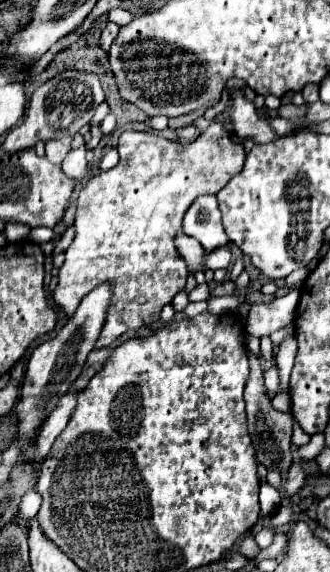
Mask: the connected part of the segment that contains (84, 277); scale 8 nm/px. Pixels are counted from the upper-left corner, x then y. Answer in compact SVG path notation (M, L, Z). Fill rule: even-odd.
M233 89L229 91L225 111L219 113L213 119L213 123L207 127L207 131L203 131L191 143L165 141L163 137L147 131L123 131L117 143L117 151L121 155L119 163L111 171L99 173L93 179L89 179L83 185L85 189L77 193L77 211L73 223L75 237L69 249L65 251L65 263L57 275L59 283L57 289L53 291L53 299L57 305L65 309L67 315L71 315L79 305L79 301L83 299L83 295L87 295L97 283L103 281L115 283L115 295L95 347L109 347L125 331L135 331L145 323L157 321L163 305L171 303L171 299L185 289L189 271L175 247L175 235L183 229L183 215L191 207L191 203L201 195L211 195L211 167L207 167L207 163L215 159L215 183L229 183L231 177L243 169L245 163L243 145L235 143L229 137L221 139L221 129L223 133L227 133L223 127L227 119L233 125L233 133L245 139L253 137L255 143L267 143L267 139L275 137L269 123L259 119L253 101L249 101L241 89Z

